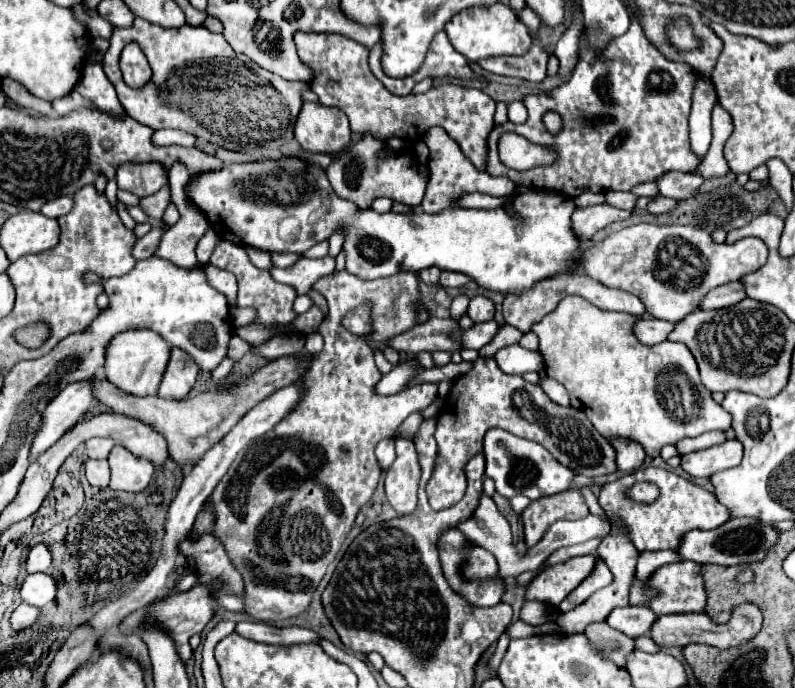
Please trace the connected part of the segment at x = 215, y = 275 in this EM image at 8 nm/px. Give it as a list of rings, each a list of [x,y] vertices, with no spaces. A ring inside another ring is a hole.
[[[206,266],[206,274],[208,274],[208,282],[220,290],[222,294],[228,296],[228,304],[236,304],[236,278],[228,272],[222,272],[214,266]]]

